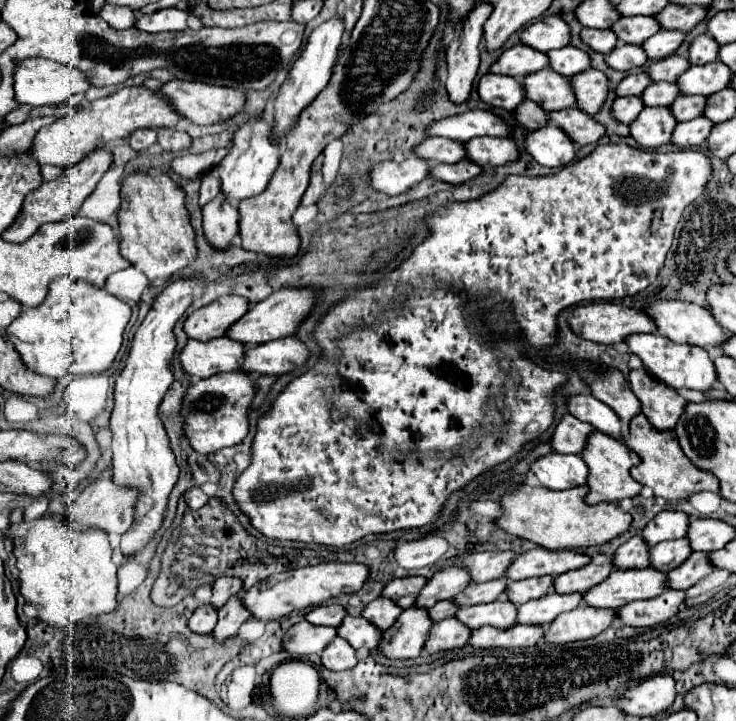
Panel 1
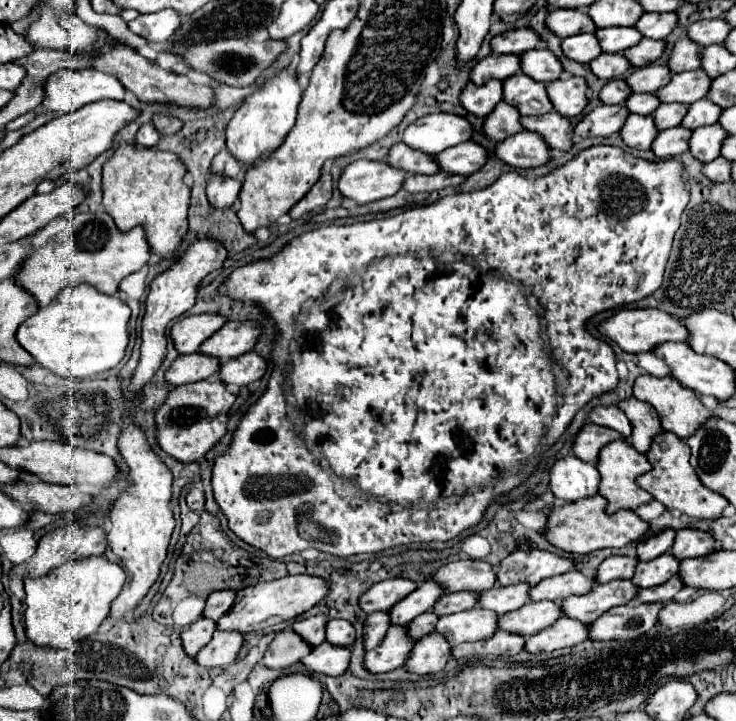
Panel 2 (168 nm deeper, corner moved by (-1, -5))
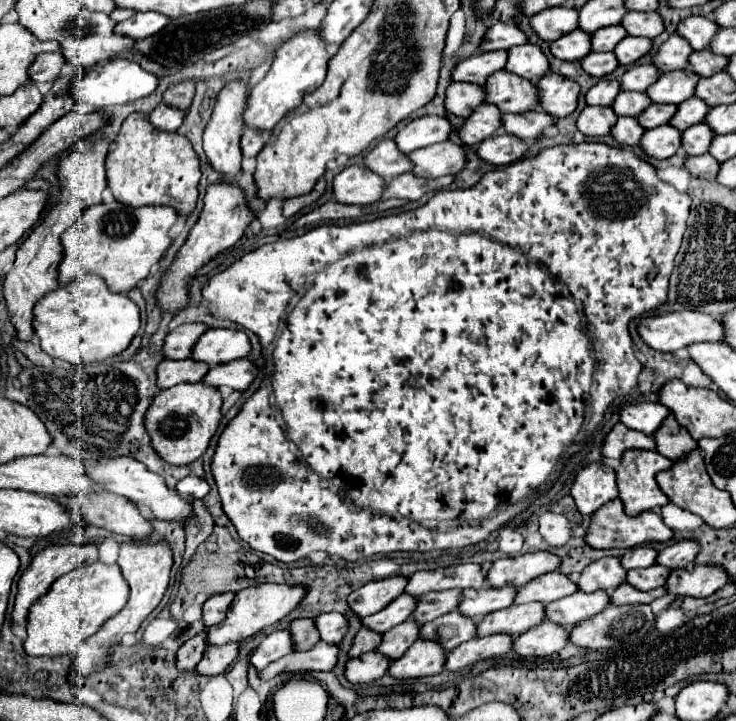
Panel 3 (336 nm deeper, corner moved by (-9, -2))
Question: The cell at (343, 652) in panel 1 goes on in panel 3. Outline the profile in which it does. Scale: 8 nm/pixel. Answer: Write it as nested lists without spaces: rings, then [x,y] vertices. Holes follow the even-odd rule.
[[[316,643],[316,647],[308,651],[294,651],[260,671],[262,679],[272,679],[284,671],[332,671],[338,663],[338,645],[332,643]]]

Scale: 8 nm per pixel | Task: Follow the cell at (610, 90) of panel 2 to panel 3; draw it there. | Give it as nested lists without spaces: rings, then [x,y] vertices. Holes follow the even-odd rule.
[[[602,79],[586,93],[586,101],[588,101],[588,105],[612,105],[620,91],[622,91],[620,81]]]

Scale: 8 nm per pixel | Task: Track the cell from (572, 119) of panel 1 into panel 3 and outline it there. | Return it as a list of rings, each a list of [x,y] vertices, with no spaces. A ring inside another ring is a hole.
[[[526,111],[526,113],[508,113],[502,115],[502,127],[518,135],[520,139],[532,139],[536,141],[538,137],[544,135],[544,131],[554,125],[554,117],[546,115],[546,111]]]

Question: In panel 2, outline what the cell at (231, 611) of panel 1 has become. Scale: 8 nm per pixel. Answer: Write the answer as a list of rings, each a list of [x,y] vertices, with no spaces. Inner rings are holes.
[[[214,632],[212,640],[196,654],[196,662],[204,668],[224,668],[232,664],[242,646],[242,634]]]

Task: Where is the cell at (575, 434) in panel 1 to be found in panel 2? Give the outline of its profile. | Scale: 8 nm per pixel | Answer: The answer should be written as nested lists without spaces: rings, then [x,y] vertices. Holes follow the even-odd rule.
[[[588,422],[580,434],[576,436],[576,442],[574,442],[574,454],[580,458],[580,460],[586,460],[586,462],[592,462],[596,464],[598,462],[598,454],[600,450],[614,442],[614,440],[624,440],[622,434],[610,430],[610,428],[604,428],[604,426],[598,426],[598,424],[592,424]]]

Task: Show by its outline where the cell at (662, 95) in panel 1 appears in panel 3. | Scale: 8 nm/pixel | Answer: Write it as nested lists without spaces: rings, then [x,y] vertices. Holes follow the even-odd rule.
[[[622,91],[618,99],[612,103],[612,109],[620,117],[622,115],[638,117],[642,111],[646,111],[646,107],[650,107],[650,99],[646,99],[646,93],[640,91]]]

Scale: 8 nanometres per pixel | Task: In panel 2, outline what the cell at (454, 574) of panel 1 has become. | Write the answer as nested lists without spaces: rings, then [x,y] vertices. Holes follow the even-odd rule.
[[[430,580],[418,582],[418,588],[414,592],[410,592],[406,598],[402,598],[398,604],[394,604],[390,608],[390,612],[388,612],[390,624],[406,626],[406,622],[416,618],[418,614],[432,610],[436,598],[440,598],[442,594],[444,594],[444,590],[440,592],[438,586],[434,586],[434,582],[430,582]]]

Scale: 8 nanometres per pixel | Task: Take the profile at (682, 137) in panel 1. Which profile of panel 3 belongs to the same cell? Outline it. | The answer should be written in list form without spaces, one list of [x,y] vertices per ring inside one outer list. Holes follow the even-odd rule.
[[[662,125],[662,127],[646,131],[640,145],[650,157],[668,159],[676,155],[676,151],[682,147],[682,133],[676,127]]]

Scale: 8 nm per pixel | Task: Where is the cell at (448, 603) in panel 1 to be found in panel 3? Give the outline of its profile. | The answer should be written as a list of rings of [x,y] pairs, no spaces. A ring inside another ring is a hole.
[[[412,619],[404,621],[402,625],[396,625],[394,629],[386,631],[382,635],[382,643],[380,643],[378,651],[388,655],[390,659],[400,659],[406,653],[406,649],[418,639],[418,631],[420,631],[420,627]]]

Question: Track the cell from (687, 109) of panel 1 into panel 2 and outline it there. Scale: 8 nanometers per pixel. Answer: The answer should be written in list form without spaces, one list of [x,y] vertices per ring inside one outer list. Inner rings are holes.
[[[662,104],[658,110],[652,114],[654,124],[658,130],[666,130],[672,126],[678,126],[686,114],[686,106],[682,104]]]

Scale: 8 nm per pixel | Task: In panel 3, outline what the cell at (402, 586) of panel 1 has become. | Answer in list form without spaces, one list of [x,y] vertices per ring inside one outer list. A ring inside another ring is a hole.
[[[388,577],[388,579],[370,581],[364,587],[350,593],[348,603],[358,617],[374,615],[386,605],[390,605],[396,597],[400,597],[406,589],[406,583],[408,583],[406,577]]]

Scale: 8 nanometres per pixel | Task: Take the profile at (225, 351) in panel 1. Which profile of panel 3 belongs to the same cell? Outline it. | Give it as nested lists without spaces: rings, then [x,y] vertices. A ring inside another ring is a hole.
[[[190,357],[184,361],[166,359],[158,365],[158,387],[168,389],[178,383],[198,383],[204,379],[208,369],[208,363],[196,363]]]

